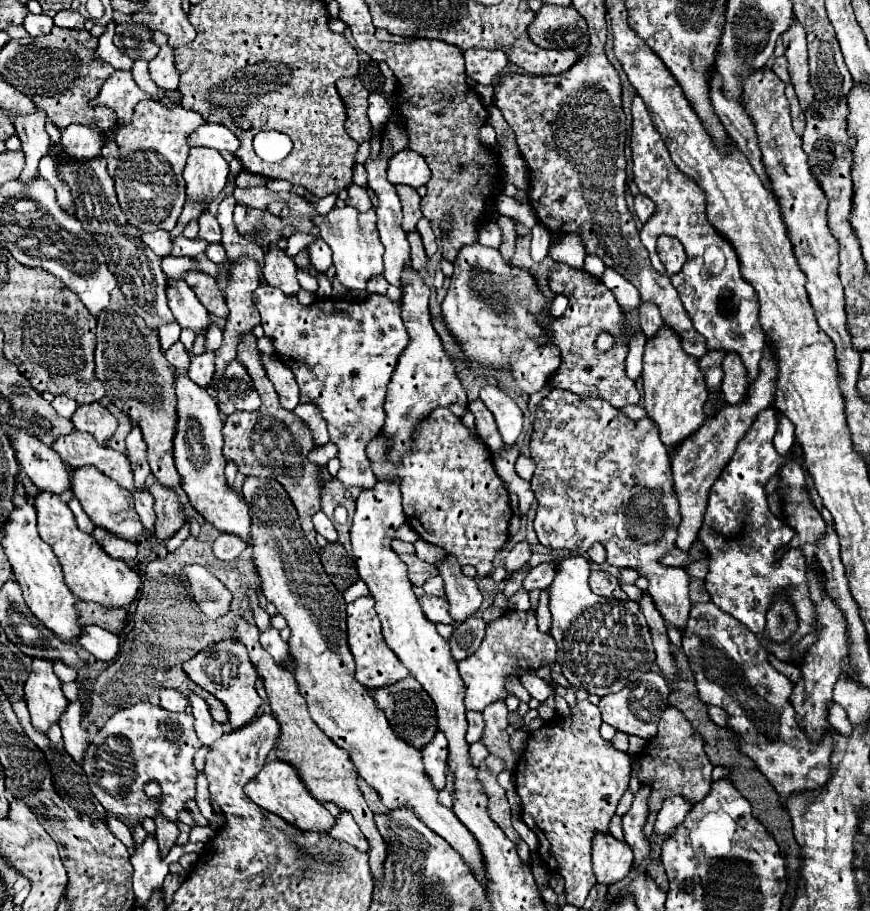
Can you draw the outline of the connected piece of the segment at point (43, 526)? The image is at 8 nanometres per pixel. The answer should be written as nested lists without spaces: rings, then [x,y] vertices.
[[[40,492],[34,500],[38,512],[38,532],[40,538],[54,550],[58,562],[62,564],[64,578],[68,588],[84,602],[96,602],[106,608],[126,608],[136,598],[140,576],[130,570],[130,566],[122,560],[110,558],[90,534],[78,530],[74,522],[74,514],[70,512],[66,500],[52,492]]]

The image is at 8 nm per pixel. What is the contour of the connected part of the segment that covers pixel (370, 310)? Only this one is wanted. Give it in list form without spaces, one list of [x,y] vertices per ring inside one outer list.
[[[260,284],[252,300],[260,312],[264,336],[274,342],[276,358],[294,372],[300,386],[300,404],[316,404],[326,420],[330,442],[338,446],[338,480],[346,488],[374,488],[378,480],[366,458],[366,444],[384,426],[386,386],[398,356],[408,344],[400,304],[386,296],[372,294],[362,302],[328,298],[302,306],[296,296],[286,296],[268,284]]]

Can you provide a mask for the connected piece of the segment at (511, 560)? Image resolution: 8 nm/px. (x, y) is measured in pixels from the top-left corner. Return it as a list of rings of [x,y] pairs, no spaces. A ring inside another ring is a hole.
[[[518,542],[506,556],[504,564],[506,564],[506,570],[512,574],[516,570],[520,570],[528,560],[530,560],[532,552],[530,552],[530,544],[528,542]]]

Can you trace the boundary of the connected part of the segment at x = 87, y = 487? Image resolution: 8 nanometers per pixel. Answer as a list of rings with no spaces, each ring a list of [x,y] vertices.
[[[80,468],[80,470],[70,470],[72,476],[72,492],[80,500],[80,506],[84,512],[90,516],[90,520],[112,532],[114,536],[120,536],[124,540],[134,540],[138,534],[142,534],[142,524],[140,518],[134,510],[134,498],[128,490],[120,488],[112,478],[104,476],[96,468]]]

